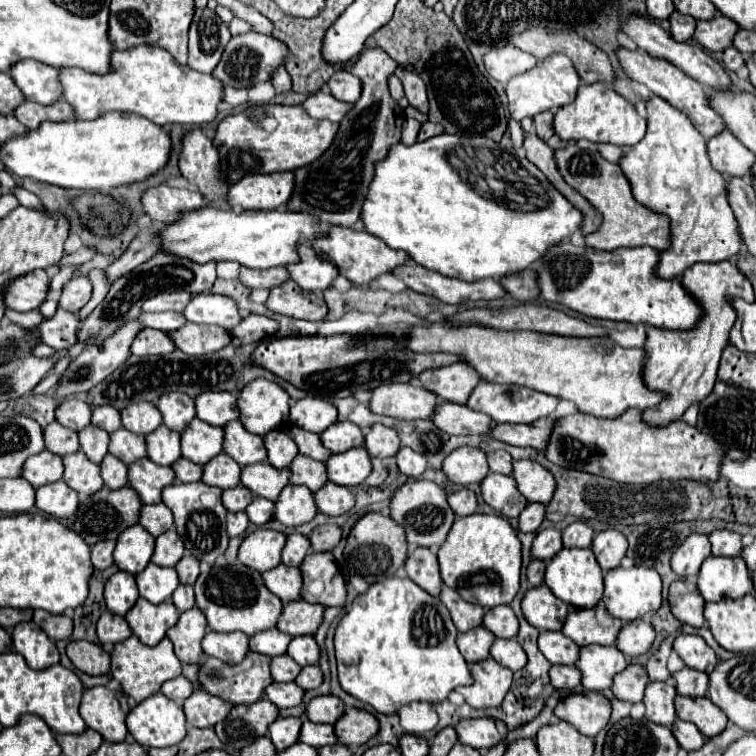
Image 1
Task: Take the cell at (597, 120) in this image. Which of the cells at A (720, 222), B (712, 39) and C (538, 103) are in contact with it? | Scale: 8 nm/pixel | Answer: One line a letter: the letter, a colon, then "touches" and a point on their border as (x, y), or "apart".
A: touches (641, 138)
B: apart
C: touches (572, 101)

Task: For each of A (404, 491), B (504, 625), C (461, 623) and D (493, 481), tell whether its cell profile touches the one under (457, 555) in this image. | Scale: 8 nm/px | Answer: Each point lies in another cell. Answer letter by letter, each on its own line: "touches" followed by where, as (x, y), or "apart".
A: touches (447, 535)
B: touches (497, 605)
C: touches (463, 598)
D: touches (501, 515)

